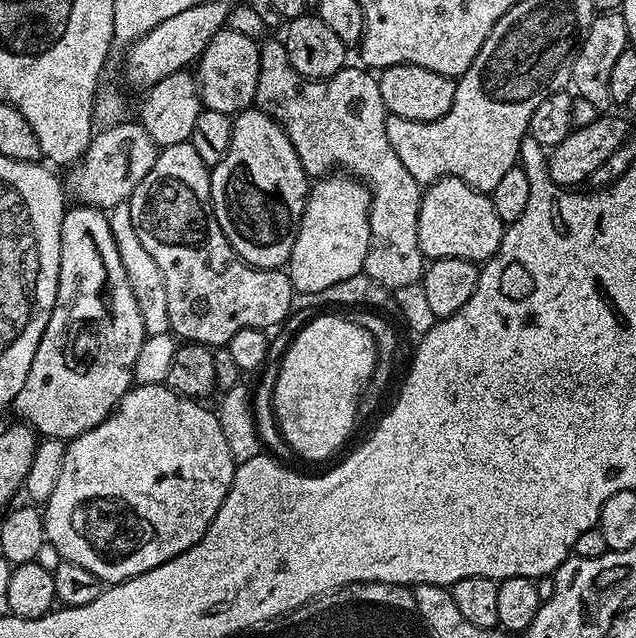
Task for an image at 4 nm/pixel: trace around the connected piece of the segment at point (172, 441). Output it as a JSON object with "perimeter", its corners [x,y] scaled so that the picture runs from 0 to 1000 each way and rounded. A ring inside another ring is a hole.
{"perimeter":[[[214,602],[201,610],[190,624],[189,633],[148,674],[135,674],[135,680],[119,683],[105,691],[101,716],[94,721],[94,741],[88,746],[88,760],[75,777],[75,792],[68,792],[69,839],[82,851],[94,870],[96,879],[121,884],[142,900],[148,900],[165,917],[190,915],[193,909],[211,906],[217,900],[230,900],[230,893],[242,893],[261,881],[267,881],[280,868],[299,862],[324,837],[330,818],[343,806],[355,774],[362,768],[362,755],[371,741],[373,723],[365,719],[362,699],[349,680],[349,668],[343,661],[335,641],[319,639],[319,632],[294,621],[281,621],[272,608],[258,602]]]}

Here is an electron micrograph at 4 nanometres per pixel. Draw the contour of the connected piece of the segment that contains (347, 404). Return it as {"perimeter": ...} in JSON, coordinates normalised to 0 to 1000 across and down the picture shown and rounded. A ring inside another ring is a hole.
{"perimeter":[[[546,494],[497,495],[447,552],[440,585],[434,589],[434,610],[428,633],[434,638],[434,658],[447,690],[478,721],[509,721],[522,715],[547,690],[560,665],[560,639],[568,638],[572,610],[585,592],[593,567],[591,533],[558,508]]]}

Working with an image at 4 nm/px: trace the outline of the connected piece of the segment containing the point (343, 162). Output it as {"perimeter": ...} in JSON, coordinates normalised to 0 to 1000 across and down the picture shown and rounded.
{"perimeter":[[[445,61],[421,63],[409,69],[409,102],[406,103],[406,135],[403,136],[401,168],[410,176],[428,182],[436,191],[445,197],[447,208],[456,216],[456,223],[462,229],[462,235],[469,241],[469,248],[475,254],[478,270],[486,279],[508,279],[524,266],[538,266],[531,263],[549,263],[549,271],[561,270],[566,288],[577,295],[580,306],[585,307],[582,317],[582,367],[585,368],[585,386],[575,398],[575,411],[572,412],[571,431],[588,436],[607,453],[621,455],[629,450],[645,448],[646,445],[662,444],[667,423],[670,418],[670,403],[664,398],[664,392],[657,386],[657,329],[660,328],[660,310],[664,306],[664,292],[651,279],[651,273],[645,273],[645,266],[638,266],[638,260],[632,260],[632,252],[626,249],[626,241],[619,241],[619,229],[613,229],[613,216],[607,216],[607,191],[610,182],[601,160],[601,141],[597,139],[596,124],[583,111],[574,110],[571,105],[542,103],[528,114],[520,125],[481,125],[469,116],[469,110],[462,110],[462,103],[456,103],[456,91],[447,77]]]}

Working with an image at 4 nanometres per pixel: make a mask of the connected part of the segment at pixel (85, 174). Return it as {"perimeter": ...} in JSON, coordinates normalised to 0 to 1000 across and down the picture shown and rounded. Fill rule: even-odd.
{"perimeter":[[[190,191],[165,199],[164,207],[153,205],[145,215],[142,229],[132,237],[127,251],[105,265],[104,295],[115,315],[140,326],[175,329],[179,323],[197,318],[208,306],[217,285],[236,273],[236,260],[242,260],[247,226],[236,210],[217,191]]]}

